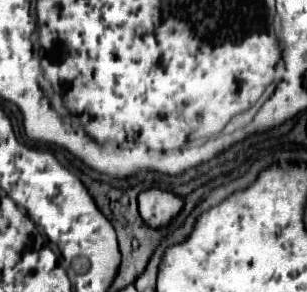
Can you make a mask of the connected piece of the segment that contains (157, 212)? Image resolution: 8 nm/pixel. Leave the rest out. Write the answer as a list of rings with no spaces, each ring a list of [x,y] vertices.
[[[149,189],[139,195],[139,215],[153,229],[167,227],[179,215],[181,209],[183,199],[173,193]]]

